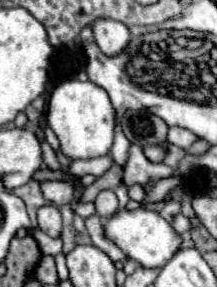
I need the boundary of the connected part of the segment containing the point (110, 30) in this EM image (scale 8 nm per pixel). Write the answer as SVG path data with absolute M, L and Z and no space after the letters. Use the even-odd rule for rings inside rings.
M97 19L97 21L91 23L91 27L93 27L93 33L95 33L95 43L109 57L113 57L115 53L121 53L131 41L129 27L119 23L119 21Z

